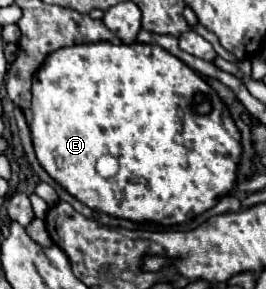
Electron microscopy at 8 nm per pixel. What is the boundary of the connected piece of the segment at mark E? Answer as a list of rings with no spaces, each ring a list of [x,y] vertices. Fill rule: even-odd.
[[[98,41],[98,43],[84,43],[84,45],[74,45],[74,47],[64,47],[64,49],[54,51],[54,55],[46,57],[44,65],[38,69],[38,73],[34,77],[34,85],[32,85],[32,113],[34,113],[34,119],[32,119],[30,131],[32,131],[32,143],[34,143],[34,151],[36,151],[38,161],[42,163],[46,173],[56,183],[60,183],[72,197],[76,197],[78,201],[82,201],[90,209],[108,213],[112,217],[130,219],[130,221],[136,221],[136,223],[140,223],[140,221],[154,221],[154,223],[160,223],[160,225],[182,225],[182,223],[190,221],[192,217],[212,209],[220,201],[220,197],[230,193],[230,189],[234,187],[236,173],[238,173],[238,161],[242,157],[242,145],[240,145],[240,131],[238,131],[230,111],[226,115],[226,105],[220,101],[218,93],[198,73],[194,73],[184,61],[180,61],[174,55],[170,55],[166,49],[162,49],[158,45],[142,45],[142,43],[112,45],[108,41]],[[204,99],[210,101],[212,111],[206,113],[206,115],[200,115],[198,113],[198,105]],[[108,153],[114,155],[118,159],[118,163],[120,163],[120,171],[118,171],[118,175],[114,179],[102,179],[96,173],[96,169],[94,169],[96,159],[102,157],[102,155],[108,155]],[[134,177],[146,179],[146,185],[144,183],[128,183]]]

